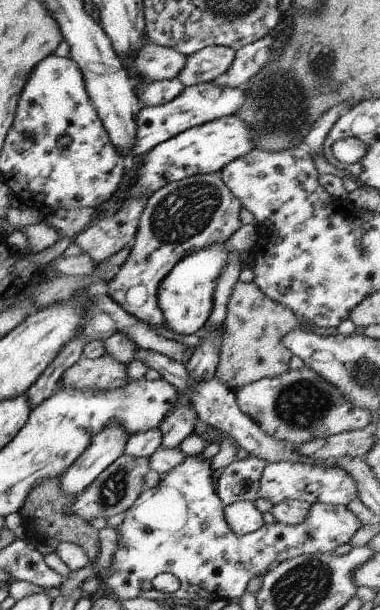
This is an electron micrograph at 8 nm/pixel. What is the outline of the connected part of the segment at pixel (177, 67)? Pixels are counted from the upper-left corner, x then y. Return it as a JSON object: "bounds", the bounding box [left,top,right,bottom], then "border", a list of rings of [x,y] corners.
{"bounds":[122,41,186,82],"border":[[[148,41],[136,54],[129,54],[122,63],[130,73],[152,82],[176,78],[184,69],[186,59],[175,48],[158,46]]]}

